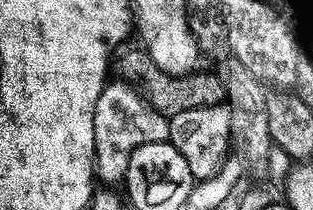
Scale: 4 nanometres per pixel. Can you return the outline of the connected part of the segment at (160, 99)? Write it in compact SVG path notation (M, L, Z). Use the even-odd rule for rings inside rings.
M145 48L137 49L126 50L119 58L117 55L113 59L112 70L113 73L114 70L118 73L115 75L121 81L127 82L129 86L134 87L156 112L171 118L180 112L192 112L192 108L212 108L213 106L221 106L226 102L226 89L220 84L217 73L168 74L154 63L149 50Z

